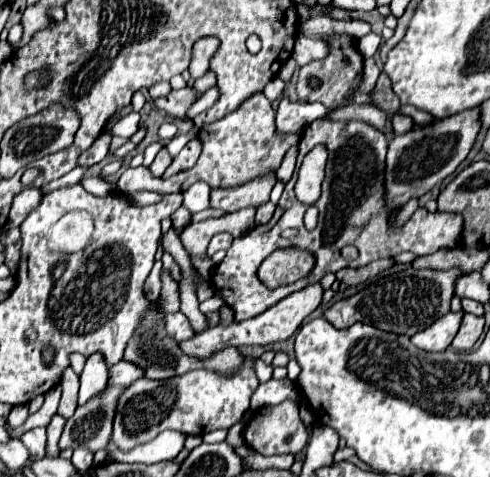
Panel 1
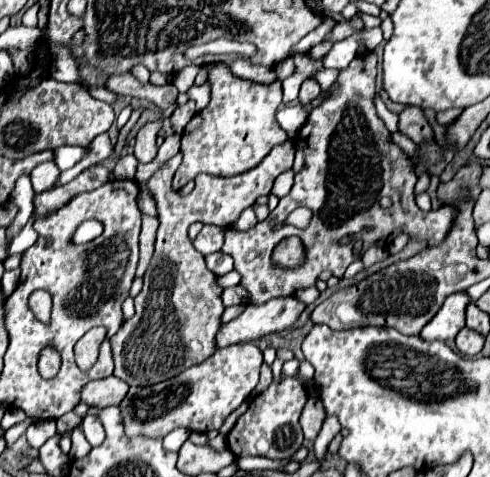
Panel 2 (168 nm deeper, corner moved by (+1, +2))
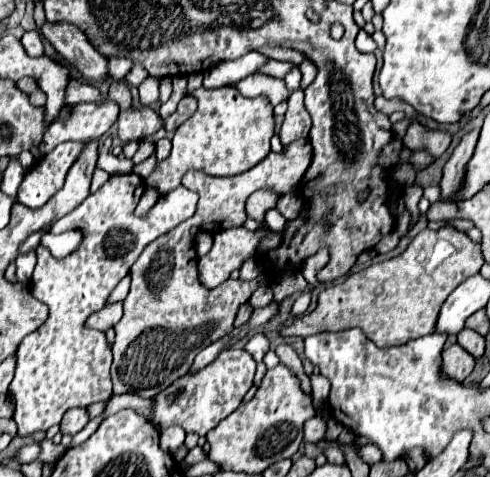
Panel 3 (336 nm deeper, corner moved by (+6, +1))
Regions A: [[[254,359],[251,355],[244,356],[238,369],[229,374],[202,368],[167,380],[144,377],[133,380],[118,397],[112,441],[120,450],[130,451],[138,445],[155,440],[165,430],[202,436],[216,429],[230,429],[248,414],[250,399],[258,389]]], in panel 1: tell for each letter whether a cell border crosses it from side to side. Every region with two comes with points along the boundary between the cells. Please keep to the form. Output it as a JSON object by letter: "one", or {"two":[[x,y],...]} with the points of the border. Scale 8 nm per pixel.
{"A":"one"}

